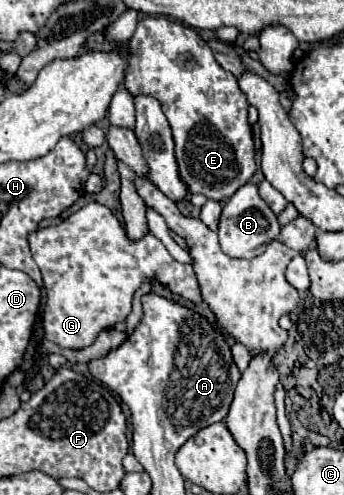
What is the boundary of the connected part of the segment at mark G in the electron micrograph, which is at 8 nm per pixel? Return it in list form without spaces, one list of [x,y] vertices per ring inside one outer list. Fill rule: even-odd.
[[[98,202],[86,204],[58,226],[34,230],[28,244],[46,288],[44,338],[62,348],[90,346],[100,330],[110,330],[114,324],[124,322],[132,310],[132,296],[144,282],[156,280],[176,296],[194,304],[202,302],[192,264],[176,262],[150,232],[140,240],[130,240],[112,210]]]

